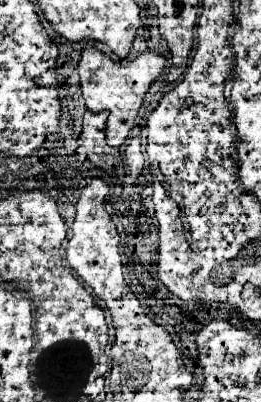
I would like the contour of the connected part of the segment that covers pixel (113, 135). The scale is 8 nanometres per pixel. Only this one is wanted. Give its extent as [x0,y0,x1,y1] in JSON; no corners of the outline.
[79,46,165,148]

